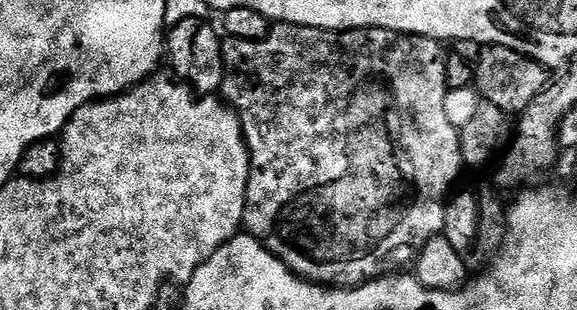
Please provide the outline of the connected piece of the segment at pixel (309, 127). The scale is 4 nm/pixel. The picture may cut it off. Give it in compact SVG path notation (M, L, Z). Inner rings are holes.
M277 23L272 26L262 41L248 41L247 39L235 39L226 36L221 42L223 51L223 83L219 93L226 105L237 110L238 117L241 118L241 130L245 136L245 145L249 149L249 168L251 170L247 179L247 191L245 192L245 219L244 228L249 236L253 237L260 245L265 245L276 255L279 260L297 276L302 277L305 281L311 281L318 285L327 285L330 287L352 287L354 285L364 285L365 282L374 280L378 277L396 274L404 265L412 266L416 262L418 253L421 248L432 237L438 236L445 227L445 207L447 198L450 196L453 184L457 181L457 176L463 170L463 158L461 156L461 135L459 130L451 125L450 120L446 118L446 112L443 111L443 101L447 92L445 83L445 59L447 56L442 42L437 41L434 37L417 37L413 33L396 33L390 29L316 29L306 25L287 25Z

